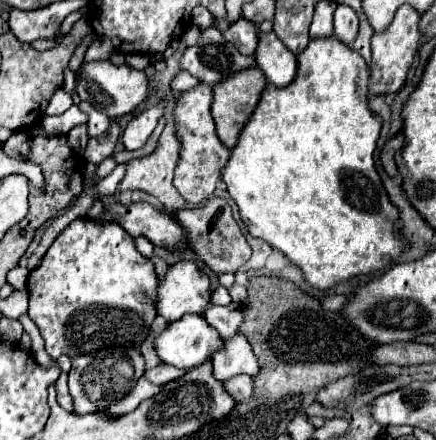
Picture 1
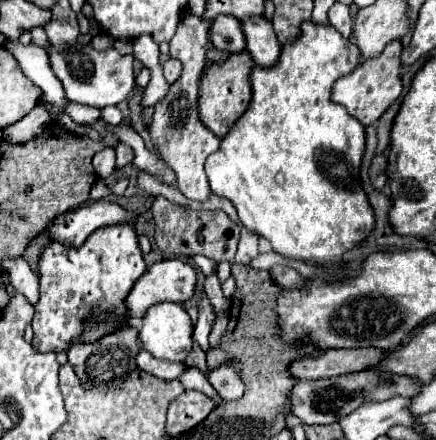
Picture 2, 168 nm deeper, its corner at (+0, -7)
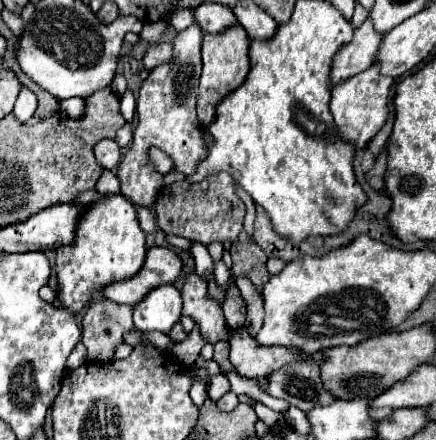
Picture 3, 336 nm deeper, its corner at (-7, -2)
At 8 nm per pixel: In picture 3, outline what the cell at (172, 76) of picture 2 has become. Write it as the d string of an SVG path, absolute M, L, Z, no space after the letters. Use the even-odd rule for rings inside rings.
M162 41L162 43L154 43L146 49L146 55L144 55L144 67L150 71L166 61L172 59L172 45Z

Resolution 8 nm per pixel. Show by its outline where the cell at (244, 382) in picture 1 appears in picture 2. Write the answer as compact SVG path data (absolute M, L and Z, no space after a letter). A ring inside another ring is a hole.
M187 366L183 370L183 374L179 376L179 382L183 384L185 390L197 390L197 392L205 392L205 396L213 396L213 400L217 400L217 406L221 406L221 396L217 396L215 388L207 382L207 376L197 368L197 366Z

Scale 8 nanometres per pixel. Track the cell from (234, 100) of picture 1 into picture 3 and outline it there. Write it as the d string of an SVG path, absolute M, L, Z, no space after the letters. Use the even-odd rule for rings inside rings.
M232 25L228 29L224 29L222 33L216 35L208 35L204 33L204 41L202 41L202 61L204 61L204 69L202 69L202 77L200 77L200 91L198 91L198 101L196 101L196 109L198 109L198 119L204 127L208 127L214 117L216 117L216 105L236 87L240 87L250 71L250 59L248 59L248 33L244 31L244 27L240 25Z

